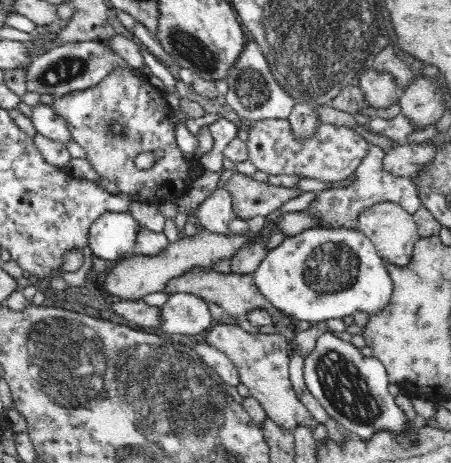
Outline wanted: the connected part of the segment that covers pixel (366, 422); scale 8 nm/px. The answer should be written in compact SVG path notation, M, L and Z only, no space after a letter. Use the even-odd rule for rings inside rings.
M332 332L322 333L316 339L316 348L304 360L303 375L307 390L348 433L368 440L378 431L392 431L398 435L407 431L410 421L388 391L386 367L380 360L364 356L351 342L345 342Z

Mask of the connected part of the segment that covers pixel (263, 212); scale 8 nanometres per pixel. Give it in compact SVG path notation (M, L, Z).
M238 172L226 182L226 189L232 197L234 215L246 221L256 216L266 218L278 211L284 202L302 194L296 187L274 186Z

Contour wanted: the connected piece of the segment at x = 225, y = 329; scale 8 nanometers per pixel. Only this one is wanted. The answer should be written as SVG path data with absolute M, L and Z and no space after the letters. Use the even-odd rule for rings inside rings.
M224 320L214 323L207 330L206 343L220 350L230 358L239 372L239 379L249 390L249 394L260 401L265 415L274 423L293 430L301 424L314 428L319 422L305 409L296 396L289 379L291 346L284 335L278 333L253 334L242 329L236 322Z

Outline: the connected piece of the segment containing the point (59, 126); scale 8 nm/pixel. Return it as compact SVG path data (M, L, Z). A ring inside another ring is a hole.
M37 103L31 108L32 110L32 124L36 129L36 132L40 132L50 138L50 140L56 140L66 145L68 142L72 142L72 133L68 129L68 123L62 115L56 113L56 109L52 105L46 105L43 103Z

